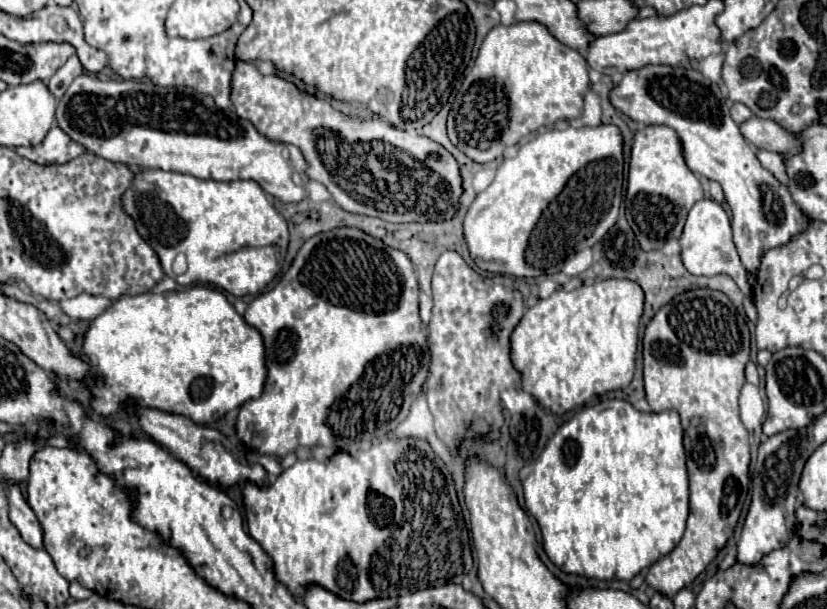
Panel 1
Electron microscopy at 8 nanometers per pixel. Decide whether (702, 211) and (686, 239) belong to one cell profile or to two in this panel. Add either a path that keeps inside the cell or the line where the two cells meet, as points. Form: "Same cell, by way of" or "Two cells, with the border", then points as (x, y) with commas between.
Same cell, by way of (695, 224)

